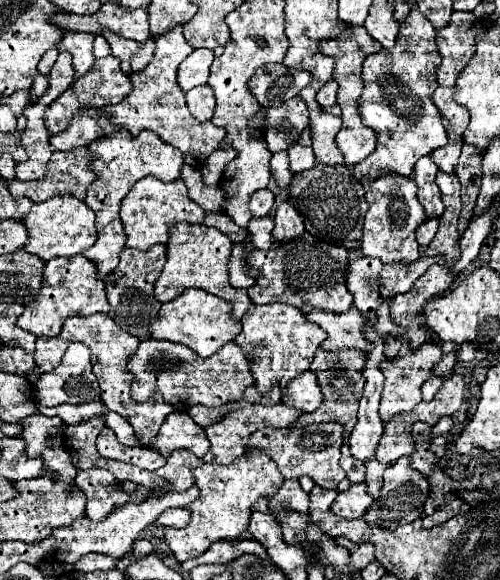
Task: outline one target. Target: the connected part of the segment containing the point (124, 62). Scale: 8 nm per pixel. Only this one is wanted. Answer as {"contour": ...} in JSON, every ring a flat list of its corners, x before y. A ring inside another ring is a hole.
{"contour":[[107,30,101,32,101,36,105,36,107,42,111,44,111,54,121,60,121,70,123,70,125,74,131,74,131,58,133,58,133,54,137,52,139,42,121,38,119,34,113,34,113,32,107,32]]}

